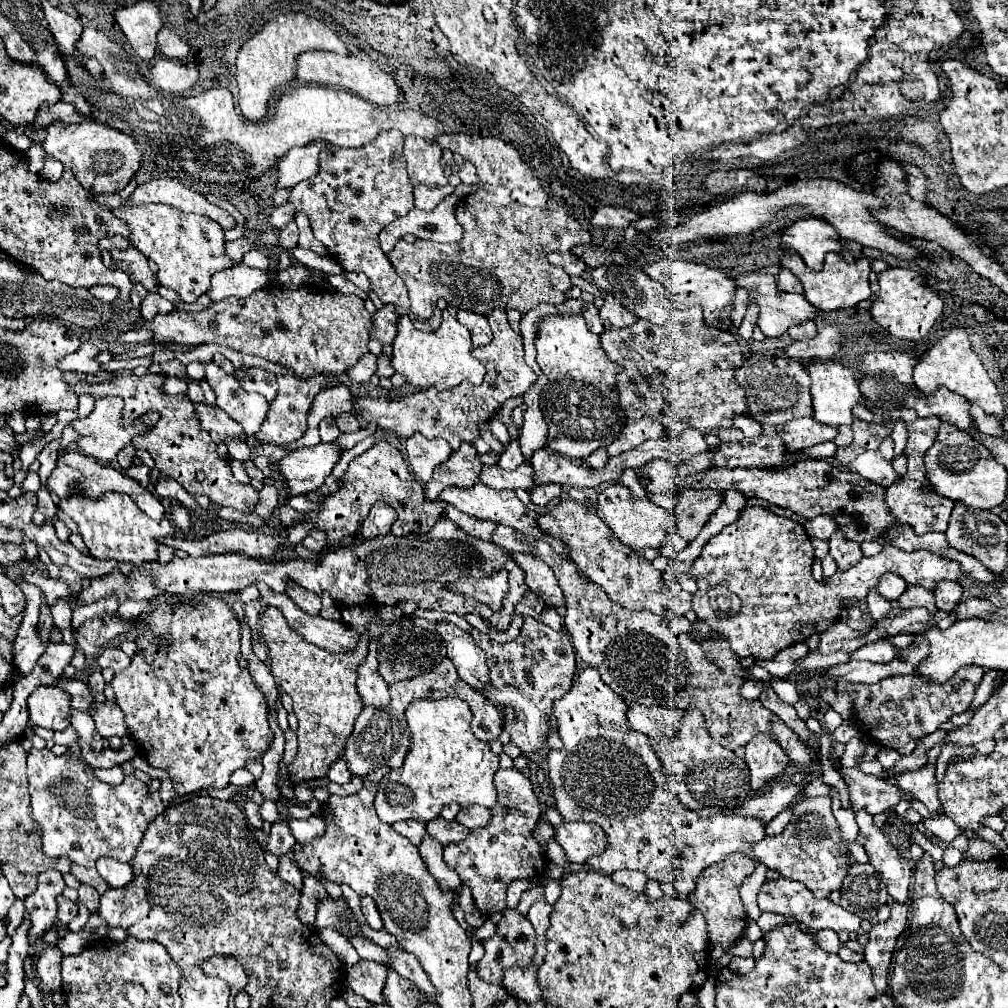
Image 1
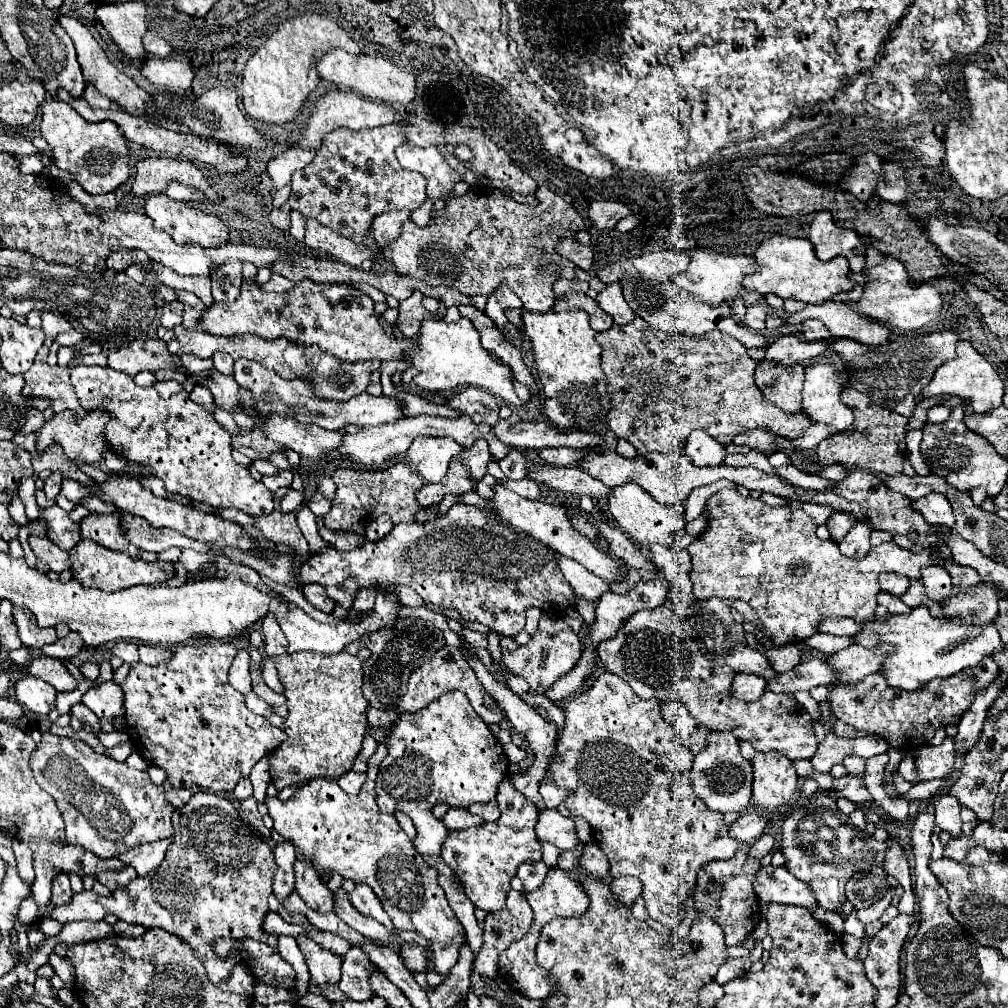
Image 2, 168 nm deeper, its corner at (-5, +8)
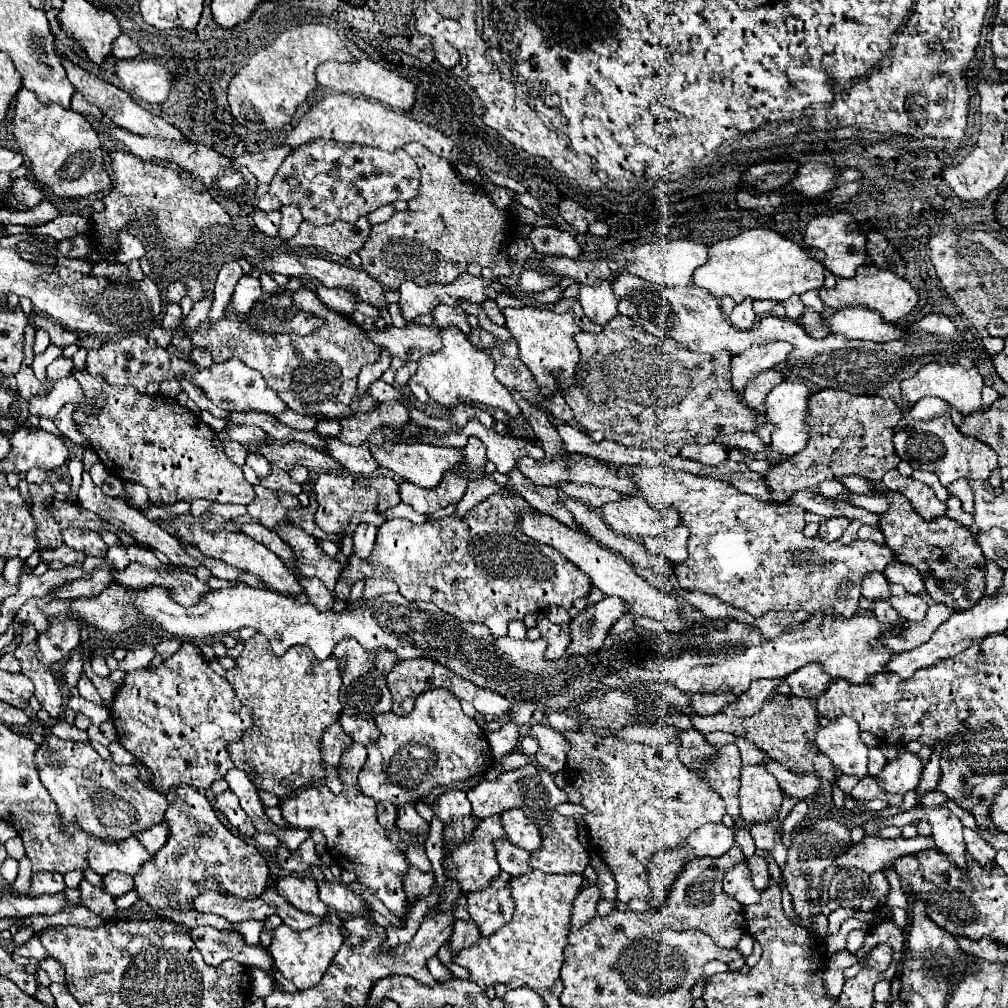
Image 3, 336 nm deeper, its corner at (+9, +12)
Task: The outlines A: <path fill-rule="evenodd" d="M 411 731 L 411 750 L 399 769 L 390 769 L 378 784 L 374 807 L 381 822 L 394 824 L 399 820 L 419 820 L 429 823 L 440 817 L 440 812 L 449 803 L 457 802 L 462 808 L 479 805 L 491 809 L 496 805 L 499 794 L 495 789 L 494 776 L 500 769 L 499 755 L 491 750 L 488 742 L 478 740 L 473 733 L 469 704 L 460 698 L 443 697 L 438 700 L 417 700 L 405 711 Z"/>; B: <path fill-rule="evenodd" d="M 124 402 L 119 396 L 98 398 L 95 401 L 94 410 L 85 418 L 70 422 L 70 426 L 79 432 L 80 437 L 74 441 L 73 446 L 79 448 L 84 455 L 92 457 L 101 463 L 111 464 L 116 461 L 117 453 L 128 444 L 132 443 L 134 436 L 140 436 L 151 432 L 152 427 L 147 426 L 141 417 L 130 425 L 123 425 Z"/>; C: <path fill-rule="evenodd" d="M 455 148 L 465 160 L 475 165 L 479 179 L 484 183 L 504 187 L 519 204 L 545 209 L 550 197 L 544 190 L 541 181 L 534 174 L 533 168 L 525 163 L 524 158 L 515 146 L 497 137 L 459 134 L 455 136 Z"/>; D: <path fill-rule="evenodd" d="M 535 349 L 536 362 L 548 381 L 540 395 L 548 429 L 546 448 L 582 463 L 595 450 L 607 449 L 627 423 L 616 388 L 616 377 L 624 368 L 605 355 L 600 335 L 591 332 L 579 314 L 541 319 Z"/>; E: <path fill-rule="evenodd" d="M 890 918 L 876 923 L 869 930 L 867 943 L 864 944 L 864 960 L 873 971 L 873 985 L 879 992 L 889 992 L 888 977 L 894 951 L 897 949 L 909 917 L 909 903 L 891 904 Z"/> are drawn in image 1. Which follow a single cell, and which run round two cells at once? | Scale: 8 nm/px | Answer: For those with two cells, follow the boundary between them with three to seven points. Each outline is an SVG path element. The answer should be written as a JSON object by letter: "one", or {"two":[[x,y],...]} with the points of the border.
{"A":"one","B":"one","C":"one","D":"one","E":"one"}

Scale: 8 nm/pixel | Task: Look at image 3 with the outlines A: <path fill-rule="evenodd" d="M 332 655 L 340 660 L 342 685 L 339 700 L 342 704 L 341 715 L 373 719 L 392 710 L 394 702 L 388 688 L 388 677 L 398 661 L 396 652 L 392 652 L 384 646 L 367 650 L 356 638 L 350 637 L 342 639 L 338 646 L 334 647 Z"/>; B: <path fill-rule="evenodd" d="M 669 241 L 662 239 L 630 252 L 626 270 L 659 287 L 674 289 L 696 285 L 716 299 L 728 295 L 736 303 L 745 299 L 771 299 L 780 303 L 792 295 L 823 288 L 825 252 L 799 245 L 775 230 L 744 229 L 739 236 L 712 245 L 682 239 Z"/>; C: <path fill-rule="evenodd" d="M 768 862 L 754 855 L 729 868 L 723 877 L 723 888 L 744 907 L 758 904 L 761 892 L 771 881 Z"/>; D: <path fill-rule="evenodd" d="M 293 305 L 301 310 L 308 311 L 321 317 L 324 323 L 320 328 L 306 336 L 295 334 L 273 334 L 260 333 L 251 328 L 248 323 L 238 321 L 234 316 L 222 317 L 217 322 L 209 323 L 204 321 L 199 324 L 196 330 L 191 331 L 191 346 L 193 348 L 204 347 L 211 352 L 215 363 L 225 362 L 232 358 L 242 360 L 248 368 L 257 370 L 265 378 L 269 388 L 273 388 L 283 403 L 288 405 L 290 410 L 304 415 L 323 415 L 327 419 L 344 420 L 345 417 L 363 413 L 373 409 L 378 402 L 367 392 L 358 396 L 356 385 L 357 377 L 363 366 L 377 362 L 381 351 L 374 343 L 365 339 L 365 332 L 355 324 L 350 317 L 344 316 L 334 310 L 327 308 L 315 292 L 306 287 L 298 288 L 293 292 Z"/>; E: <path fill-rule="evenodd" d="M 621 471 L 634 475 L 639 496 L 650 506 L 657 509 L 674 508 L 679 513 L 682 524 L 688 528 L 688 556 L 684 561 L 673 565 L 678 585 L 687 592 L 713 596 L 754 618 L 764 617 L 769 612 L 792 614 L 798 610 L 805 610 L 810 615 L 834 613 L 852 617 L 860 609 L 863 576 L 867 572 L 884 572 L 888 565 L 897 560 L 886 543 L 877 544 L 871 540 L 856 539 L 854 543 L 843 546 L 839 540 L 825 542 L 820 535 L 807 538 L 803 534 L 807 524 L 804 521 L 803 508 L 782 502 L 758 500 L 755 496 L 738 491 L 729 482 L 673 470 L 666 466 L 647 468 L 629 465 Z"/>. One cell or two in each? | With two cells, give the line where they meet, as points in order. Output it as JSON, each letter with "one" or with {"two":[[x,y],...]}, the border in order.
{"A":"one","B":{"two":[[709,245],[709,258],[693,273],[693,284]]},"C":{"two":[[746,859],[751,886],[760,893]]},"D":"one","E":"one"}

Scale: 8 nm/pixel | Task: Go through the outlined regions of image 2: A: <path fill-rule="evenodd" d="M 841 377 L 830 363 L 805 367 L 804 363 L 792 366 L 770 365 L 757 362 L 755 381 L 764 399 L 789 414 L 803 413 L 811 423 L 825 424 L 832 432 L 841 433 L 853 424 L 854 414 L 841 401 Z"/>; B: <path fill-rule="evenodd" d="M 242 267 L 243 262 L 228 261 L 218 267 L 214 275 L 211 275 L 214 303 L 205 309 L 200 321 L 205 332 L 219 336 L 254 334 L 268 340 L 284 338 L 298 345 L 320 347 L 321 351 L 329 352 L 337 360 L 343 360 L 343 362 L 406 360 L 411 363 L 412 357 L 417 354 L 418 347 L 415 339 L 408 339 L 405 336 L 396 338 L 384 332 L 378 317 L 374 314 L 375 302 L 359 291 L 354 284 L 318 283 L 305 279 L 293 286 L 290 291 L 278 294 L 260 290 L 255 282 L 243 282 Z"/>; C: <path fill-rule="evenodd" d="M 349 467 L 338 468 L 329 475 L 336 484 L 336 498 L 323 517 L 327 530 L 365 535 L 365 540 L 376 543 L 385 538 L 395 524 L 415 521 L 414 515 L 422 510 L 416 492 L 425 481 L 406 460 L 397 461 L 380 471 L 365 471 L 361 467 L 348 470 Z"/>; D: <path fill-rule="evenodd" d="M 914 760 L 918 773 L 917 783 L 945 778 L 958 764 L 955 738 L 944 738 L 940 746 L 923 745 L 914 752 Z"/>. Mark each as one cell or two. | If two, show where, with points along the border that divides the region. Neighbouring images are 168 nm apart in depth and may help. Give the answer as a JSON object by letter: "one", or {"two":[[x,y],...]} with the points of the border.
{"A":{"two":[[805,367],[801,389],[801,412]]},"B":{"two":[[243,282],[239,293],[234,299],[227,302],[214,303]]},"C":{"two":[[394,524],[385,513],[382,513],[365,528],[365,534]]},"D":"one"}

